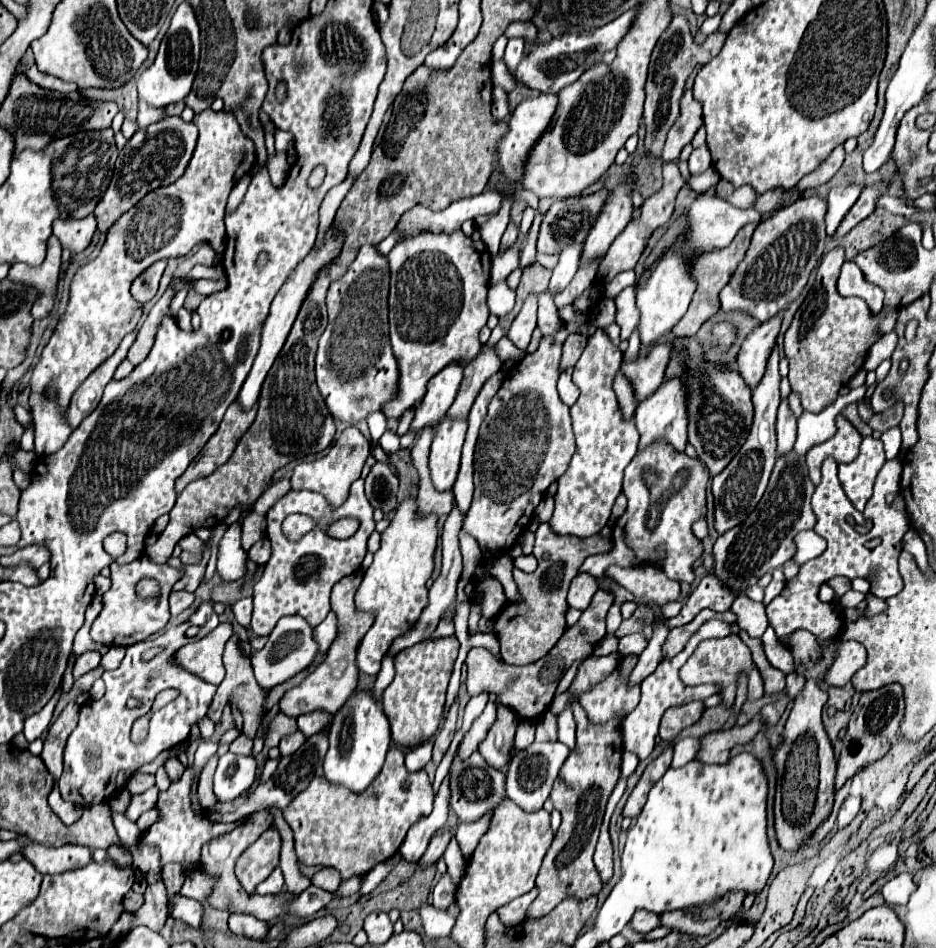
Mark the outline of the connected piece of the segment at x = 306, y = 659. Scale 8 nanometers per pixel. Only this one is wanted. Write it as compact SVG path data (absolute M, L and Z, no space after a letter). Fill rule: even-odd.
M298 615L282 617L276 623L274 631L270 633L266 645L260 651L254 651L254 655L250 659L254 677L262 689L272 689L272 687L288 681L296 673L304 671L310 665L310 661L314 659L316 651L318 651L318 645L312 639L312 627Z

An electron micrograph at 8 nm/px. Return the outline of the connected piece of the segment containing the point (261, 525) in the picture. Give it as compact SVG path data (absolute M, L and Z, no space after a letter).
M250 511L242 521L242 547L248 553L248 549L266 537L266 517Z

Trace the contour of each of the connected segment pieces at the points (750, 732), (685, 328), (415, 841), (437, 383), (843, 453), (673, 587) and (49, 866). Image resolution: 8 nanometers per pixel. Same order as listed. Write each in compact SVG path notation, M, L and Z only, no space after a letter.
M758 713L748 725L738 727L734 725L728 731L716 731L716 733L708 733L702 737L702 749L698 753L698 759L702 763L716 763L722 765L728 761L730 757L730 749L736 743L748 743L760 729L764 727L762 715Z
M752 223L752 225L744 225L744 227L738 231L738 235L734 237L734 241L732 241L726 249L718 249L718 251L706 253L706 255L702 255L702 257L698 257L698 259L694 261L694 265L692 265L692 275L694 275L696 281L698 281L698 289L696 289L696 293L694 293L694 297L692 297L692 303L690 303L686 315L674 325L674 331L670 331L672 337L694 337L696 331L700 329L700 325L702 325L708 317L712 317L712 315L716 315L716 313L720 311L718 293L720 293L720 289L728 283L728 279L730 279L730 275L734 273L734 269L738 267L738 263L744 259L746 249L748 249L750 239L752 239L752 233L754 233L754 227L756 227L754 223Z
M444 779L436 799L434 799L434 809L428 817L420 819L406 835L402 847L400 847L400 855L402 859L410 861L410 863L418 863L418 859L424 855L430 837L444 827L446 817L448 817L448 799L450 799L450 789L448 789L448 779Z
M452 363L444 371L440 371L436 377L430 379L428 393L414 413L410 431L414 431L418 435L422 429L436 425L446 415L446 411L450 409L450 405L456 397L458 387L460 387L462 371L464 371L464 365Z
M838 415L836 419L836 435L828 441L812 447L806 453L808 477L814 485L821 481L821 466L827 457L834 457L838 463L850 463L854 457L858 457L862 437L854 429L854 425L844 417Z
M608 567L604 577L626 587L636 597L638 605L644 605L642 601L650 599L662 607L664 603L676 601L680 595L680 585L676 581L670 581L658 567Z
M28 843L20 849L20 853L42 875L54 875L54 873L80 869L86 863L90 863L90 859L92 859L90 849L80 847L80 845L64 845L64 847L58 847L58 849L50 849L50 847L36 843L34 849L26 849L26 847L28 847Z

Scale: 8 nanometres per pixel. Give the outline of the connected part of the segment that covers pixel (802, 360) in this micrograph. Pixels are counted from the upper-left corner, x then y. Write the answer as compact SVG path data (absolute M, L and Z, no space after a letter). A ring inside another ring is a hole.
M834 247L822 257L816 273L816 281L808 291L804 303L798 307L792 325L784 335L784 351L790 361L790 383L802 399L804 411L818 413L822 407L838 397L838 391L856 375L862 367L868 349L876 341L876 329L890 333L896 325L898 311L882 311L872 317L868 305L862 299L842 297L836 291L840 267L844 263L844 249Z

